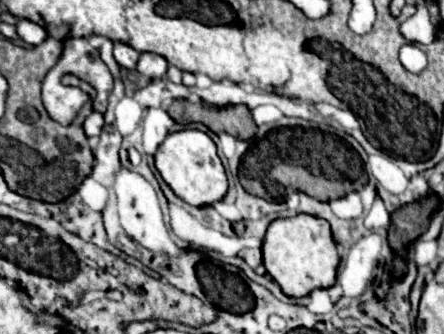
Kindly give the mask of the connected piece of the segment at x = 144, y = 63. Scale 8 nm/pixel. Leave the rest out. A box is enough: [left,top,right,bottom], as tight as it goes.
[138,54,168,80]

